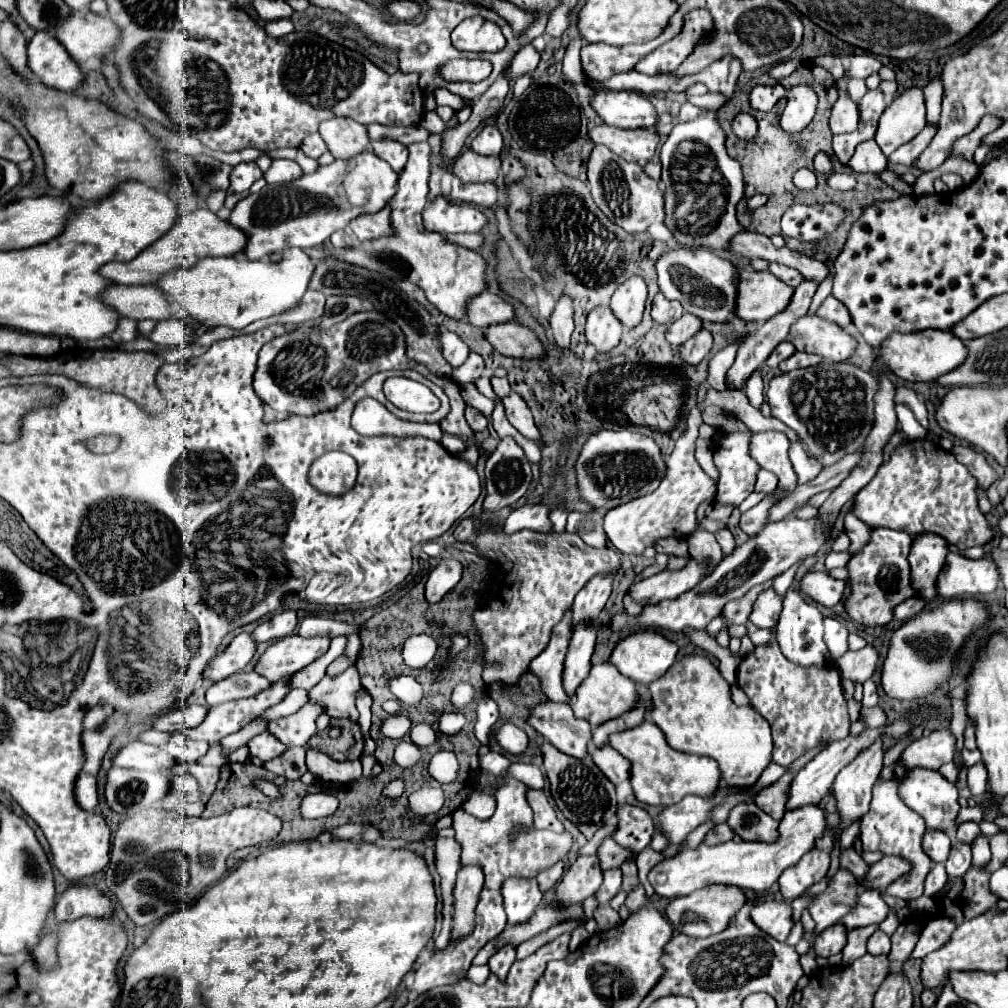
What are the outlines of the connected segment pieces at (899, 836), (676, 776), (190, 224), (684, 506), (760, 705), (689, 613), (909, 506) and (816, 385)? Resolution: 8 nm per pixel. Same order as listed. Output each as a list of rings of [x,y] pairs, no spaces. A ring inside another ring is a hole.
[[[895,780],[877,782],[873,786],[871,810],[861,818],[861,824],[859,824],[859,840],[863,844],[863,852],[875,852],[875,850],[879,850],[883,854],[893,854],[893,856],[907,858],[913,864],[911,874],[907,874],[907,876],[895,880],[893,884],[889,884],[887,890],[885,890],[885,894],[903,898],[905,902],[923,896],[925,876],[927,876],[927,872],[933,866],[933,862],[929,860],[929,856],[921,848],[921,838],[923,838],[925,830],[927,830],[925,820],[921,820],[921,816],[917,816],[913,810],[909,810],[901,802],[901,798],[897,796],[897,782]]]
[[[645,720],[637,728],[615,732],[613,736],[609,736],[609,746],[631,762],[631,788],[635,798],[643,804],[669,806],[681,802],[687,794],[713,796],[713,792],[721,784],[717,762],[707,756],[685,754],[669,748],[663,732],[651,720]]]
[[[197,208],[197,212],[189,212],[179,216],[175,226],[161,236],[155,244],[145,248],[131,262],[109,262],[99,268],[99,276],[111,280],[113,284],[153,284],[169,270],[189,268],[201,258],[207,256],[235,256],[245,246],[245,232],[231,226],[225,220],[219,220],[211,210]]]
[[[693,408],[691,414],[687,416],[687,428],[677,440],[675,450],[667,460],[667,474],[655,492],[631,500],[627,504],[621,504],[605,514],[605,524],[603,524],[605,534],[619,552],[639,556],[647,546],[653,546],[659,538],[683,536],[683,534],[687,536],[697,528],[698,519],[695,516],[697,506],[707,498],[715,498],[717,492],[715,482],[701,470],[701,466],[695,460],[695,440],[699,424],[701,424],[701,414],[697,408]]]
[[[773,640],[767,648],[755,648],[737,668],[737,684],[749,696],[751,708],[769,720],[773,730],[773,762],[789,766],[821,740],[839,740],[849,734],[847,704],[843,700],[841,676],[835,666],[809,668],[803,672],[791,664]]]
[[[813,516],[809,520],[787,518],[787,520],[781,520],[781,522],[775,522],[775,524],[767,524],[755,538],[749,538],[745,544],[735,548],[735,552],[731,556],[725,556],[721,560],[721,564],[713,570],[713,574],[703,578],[693,590],[681,594],[675,600],[663,600],[655,606],[649,604],[649,606],[643,608],[643,612],[639,616],[617,614],[611,620],[611,628],[621,630],[623,626],[635,624],[635,622],[647,624],[647,626],[671,628],[675,632],[681,632],[685,626],[705,628],[711,622],[711,618],[721,614],[723,606],[729,600],[739,598],[749,588],[779,576],[781,572],[785,572],[793,564],[805,562],[805,560],[817,556],[821,546],[827,544],[831,540],[831,536],[833,536],[833,526],[825,526],[819,516]]]
[[[911,440],[897,448],[891,460],[883,464],[875,478],[857,494],[855,514],[869,526],[887,526],[909,536],[935,532],[959,550],[985,546],[997,536],[997,530],[979,510],[977,480],[969,476],[967,468],[959,464],[951,452],[929,440]]]
[[[817,364],[813,368],[793,370],[787,374],[781,374],[771,380],[769,384],[769,406],[771,414],[785,422],[789,428],[793,428],[799,434],[799,440],[805,448],[805,452],[813,458],[817,458],[823,466],[831,466],[837,460],[841,460],[845,454],[855,452],[865,442],[865,436],[869,436],[871,428],[871,416],[873,416],[873,398],[877,392],[877,378],[857,366],[851,364]]]

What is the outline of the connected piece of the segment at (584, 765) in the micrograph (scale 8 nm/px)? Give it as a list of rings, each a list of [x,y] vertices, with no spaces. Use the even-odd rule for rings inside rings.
[[[545,742],[541,746],[541,756],[543,756],[543,766],[545,766],[545,774],[549,778],[549,786],[551,786],[551,796],[557,804],[557,808],[563,812],[563,816],[573,822],[587,840],[593,838],[593,834],[605,826],[607,822],[611,822],[617,814],[617,798],[615,798],[615,786],[611,784],[611,780],[593,764],[591,758],[583,758],[577,760],[573,756],[567,756],[563,752],[559,752],[553,744]]]

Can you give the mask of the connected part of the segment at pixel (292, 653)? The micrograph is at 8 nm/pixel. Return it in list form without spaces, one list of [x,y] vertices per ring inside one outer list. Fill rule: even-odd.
[[[289,634],[283,640],[273,642],[257,660],[255,672],[275,682],[289,676],[329,650],[329,638],[301,638],[299,634]]]

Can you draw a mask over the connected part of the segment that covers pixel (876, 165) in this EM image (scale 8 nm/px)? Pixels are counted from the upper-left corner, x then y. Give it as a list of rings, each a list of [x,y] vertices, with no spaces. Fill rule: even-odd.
[[[875,140],[859,144],[853,158],[849,160],[849,166],[855,172],[873,172],[873,174],[879,174],[881,170],[885,170],[887,164],[889,164],[887,156],[879,150]]]

